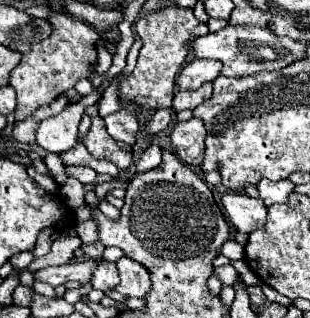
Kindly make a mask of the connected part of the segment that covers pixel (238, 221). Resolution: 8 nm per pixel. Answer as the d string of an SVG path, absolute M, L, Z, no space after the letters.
M226 192L222 204L230 224L238 232L250 234L252 230L262 228L266 222L266 206L260 198L252 198L240 192Z

